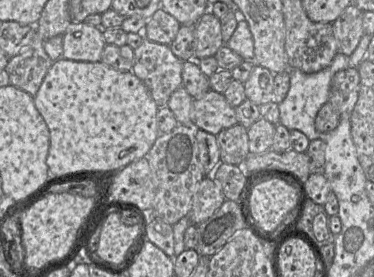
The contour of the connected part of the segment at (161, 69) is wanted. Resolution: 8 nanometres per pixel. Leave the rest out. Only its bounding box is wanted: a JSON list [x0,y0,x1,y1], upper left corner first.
[133,38,183,107]

